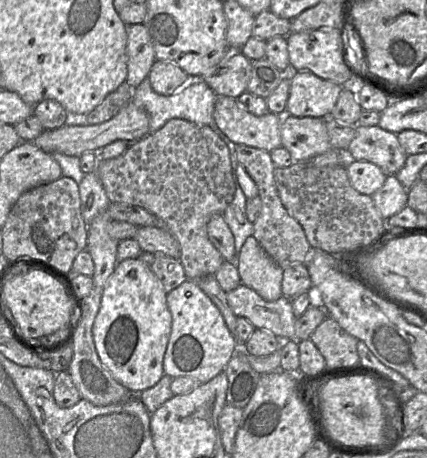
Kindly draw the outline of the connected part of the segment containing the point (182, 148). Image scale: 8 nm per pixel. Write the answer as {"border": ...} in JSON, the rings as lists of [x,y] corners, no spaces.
{"border":[[[173,118],[152,134],[130,145],[123,154],[112,159],[99,159],[96,172],[111,203],[140,206],[155,215],[179,243],[179,260],[187,280],[214,276],[224,259],[210,242],[207,224],[215,214],[222,214],[235,193],[230,153],[226,143],[208,126]]]}

